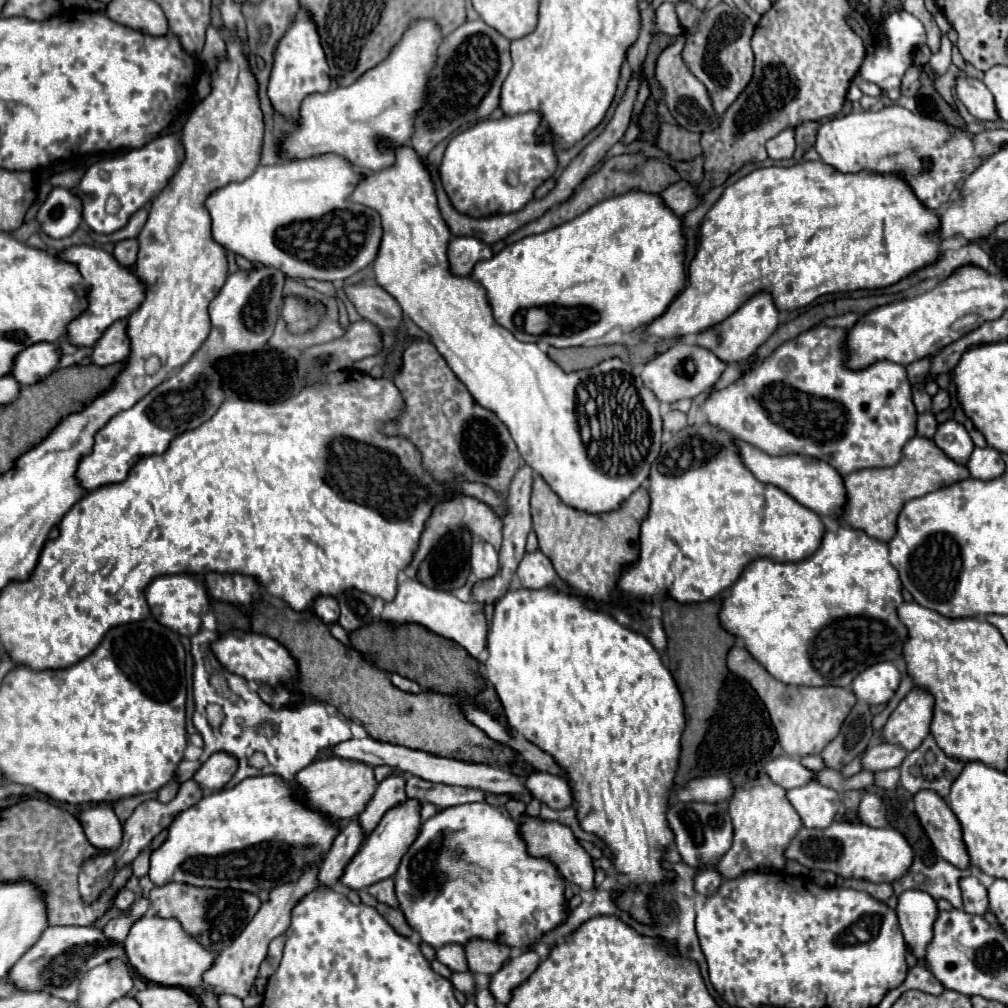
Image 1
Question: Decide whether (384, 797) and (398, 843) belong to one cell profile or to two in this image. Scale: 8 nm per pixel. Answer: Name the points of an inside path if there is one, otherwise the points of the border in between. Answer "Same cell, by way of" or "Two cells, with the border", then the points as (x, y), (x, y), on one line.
Two cells, with the border (364, 839), (367, 839), (367, 836), (377, 828), (381, 818), (393, 806), (401, 804), (408, 797)

